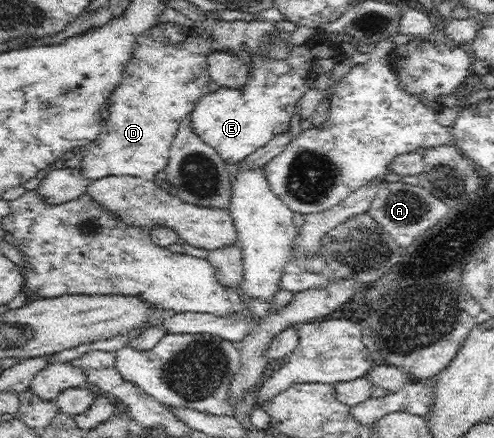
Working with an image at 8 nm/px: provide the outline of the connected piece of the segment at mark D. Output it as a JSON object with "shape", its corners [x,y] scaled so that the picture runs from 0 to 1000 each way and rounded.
{"shape":[[[318,53],[314,59],[308,59],[302,68],[296,68],[283,87],[277,89],[275,103],[269,107],[269,119],[265,121],[263,139],[255,146],[255,158],[251,160],[251,171],[247,185],[231,203],[231,212],[223,217],[219,226],[219,249],[223,249],[223,272],[219,272],[219,290],[215,290],[215,313],[204,320],[192,320],[182,326],[176,336],[170,336],[164,345],[166,352],[166,402],[178,411],[194,411],[202,406],[215,406],[219,402],[269,402],[287,406],[287,411],[310,411],[320,400],[330,400],[324,390],[336,388],[340,379],[340,340],[348,331],[352,317],[356,315],[356,299],[368,281],[372,267],[387,263],[389,251],[395,247],[395,240],[417,217],[425,212],[421,205],[421,189],[427,187],[427,176],[421,158],[419,130],[437,114],[437,100],[427,89],[417,89],[405,82],[405,71],[401,71],[391,59],[387,62],[368,62],[358,53]]]}

